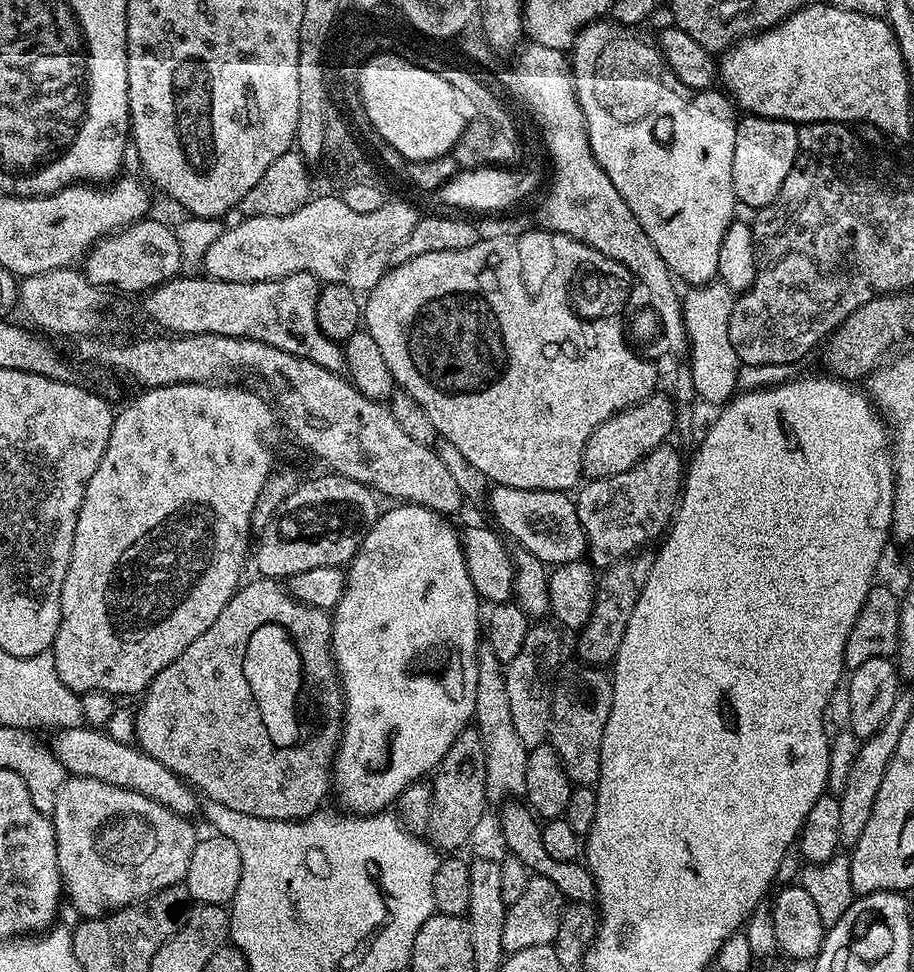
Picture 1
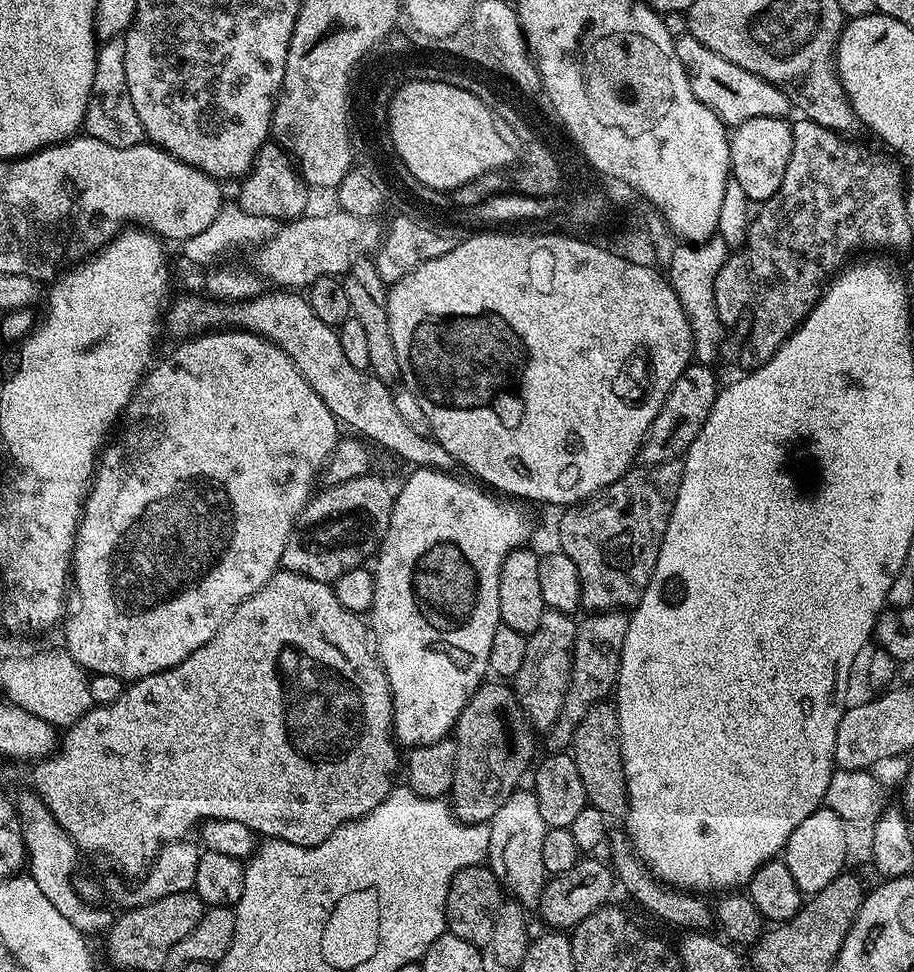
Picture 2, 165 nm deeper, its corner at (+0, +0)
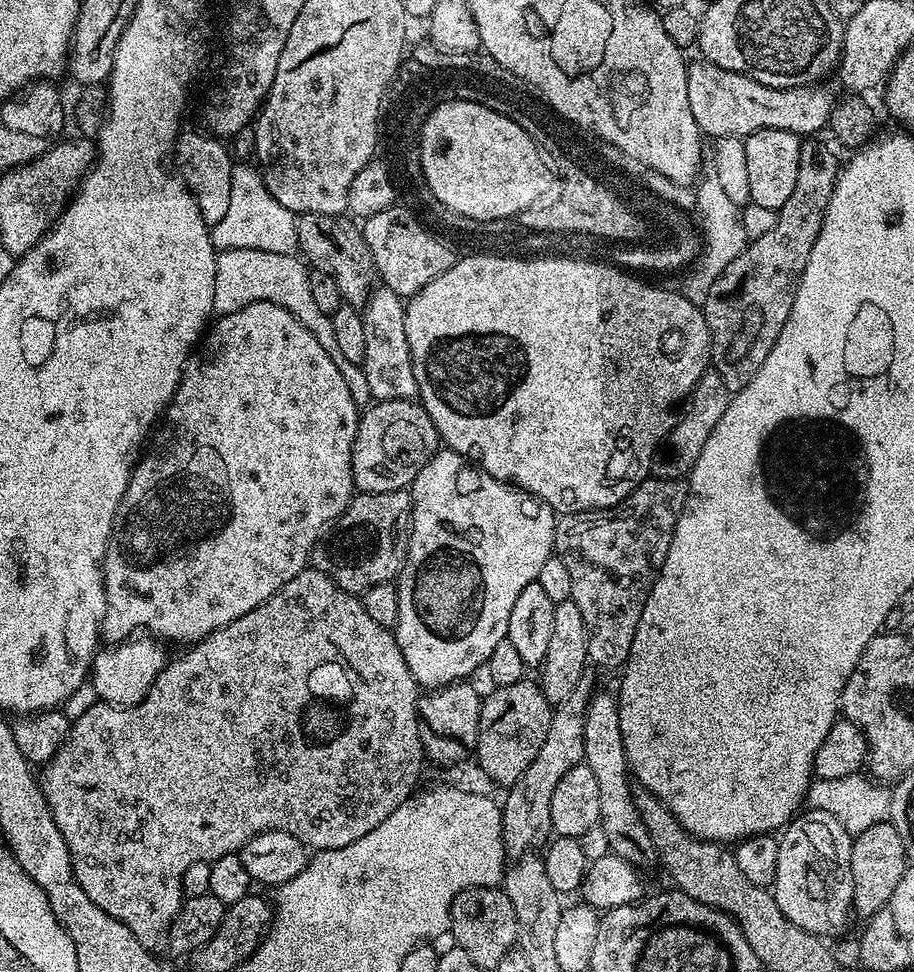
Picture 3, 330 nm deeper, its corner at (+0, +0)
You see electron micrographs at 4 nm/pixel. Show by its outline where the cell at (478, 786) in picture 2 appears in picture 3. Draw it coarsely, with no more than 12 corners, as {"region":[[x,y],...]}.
{"region":[[535,679],[480,701],[474,756],[511,786],[534,762],[553,705]]}

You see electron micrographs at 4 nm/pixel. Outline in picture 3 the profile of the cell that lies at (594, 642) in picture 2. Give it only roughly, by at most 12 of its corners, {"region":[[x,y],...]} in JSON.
{"region":[[591,675],[553,707],[534,762],[507,789],[500,817],[509,857],[553,835],[550,797],[583,761]]}

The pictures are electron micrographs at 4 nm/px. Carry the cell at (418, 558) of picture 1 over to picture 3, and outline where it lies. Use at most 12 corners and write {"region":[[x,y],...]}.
{"region":[[457,452],[410,485],[395,634],[464,682],[554,554],[557,513]]}

